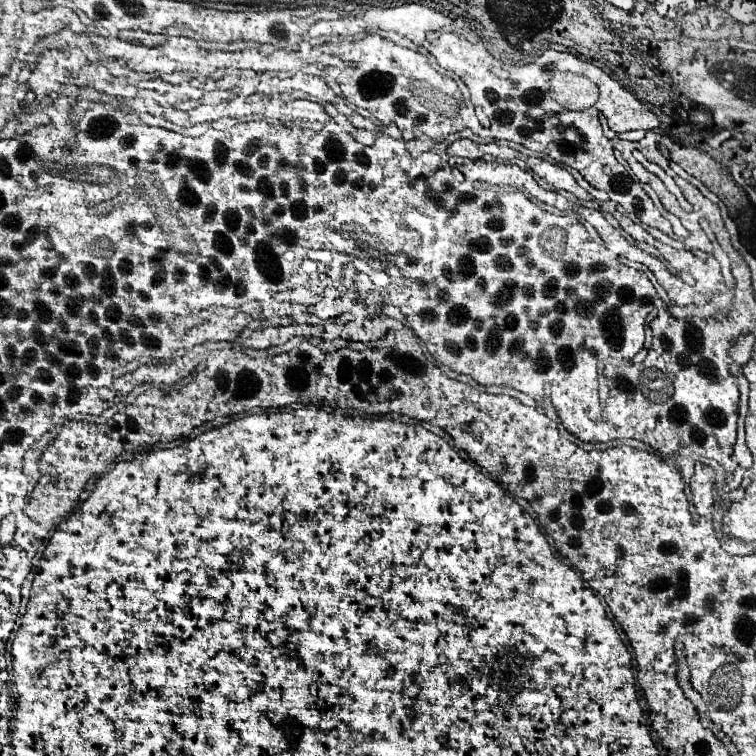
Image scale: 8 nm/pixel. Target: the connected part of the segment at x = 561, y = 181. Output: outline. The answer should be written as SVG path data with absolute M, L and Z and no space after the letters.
M543 161L543 173L537 173L537 175L539 175L545 183L549 183L549 185L553 185L553 187L557 187L557 189L569 191L569 193L573 193L573 195L579 197L579 199L593 199L585 189L581 189L581 187L577 185L577 181L573 179L573 175L571 175L569 171L561 169L561 167L553 165L553 163L545 163L545 161Z

